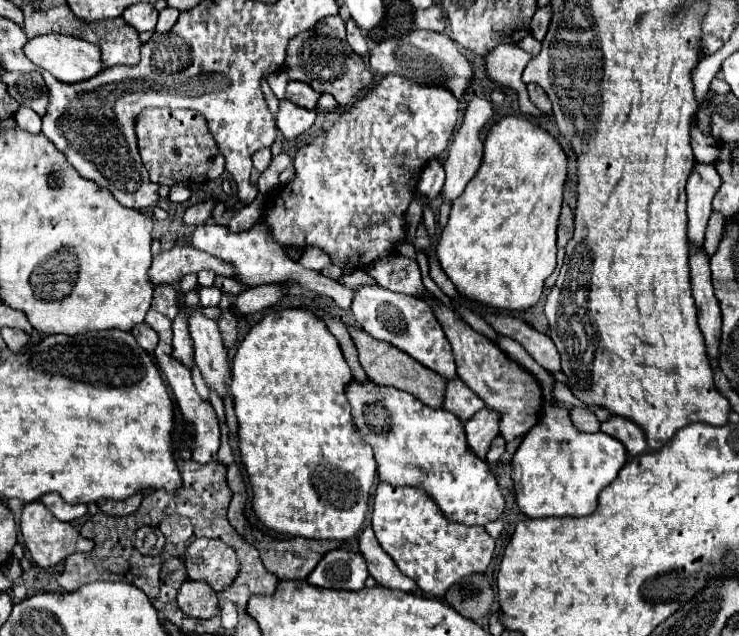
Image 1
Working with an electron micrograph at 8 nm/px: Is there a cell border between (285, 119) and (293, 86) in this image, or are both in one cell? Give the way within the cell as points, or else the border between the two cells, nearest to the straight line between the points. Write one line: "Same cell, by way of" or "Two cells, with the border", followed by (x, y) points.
Two cells, with the border (286, 99), (290, 100), (290, 102), (294, 102), (294, 104), (297, 104), (298, 106), (303, 106), (304, 108), (310, 110), (317, 110)

